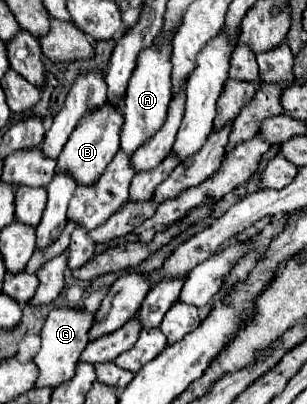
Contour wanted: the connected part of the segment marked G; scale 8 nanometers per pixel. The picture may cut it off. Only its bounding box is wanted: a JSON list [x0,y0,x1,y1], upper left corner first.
[34,308,94,388]

